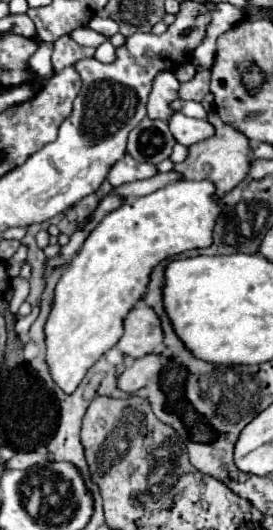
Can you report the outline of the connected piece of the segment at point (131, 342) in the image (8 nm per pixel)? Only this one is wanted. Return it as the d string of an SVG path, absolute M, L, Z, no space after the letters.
M140 301L124 317L124 335L116 347L122 355L136 359L148 353L158 353L162 349L162 339L160 319L144 305L144 301Z

